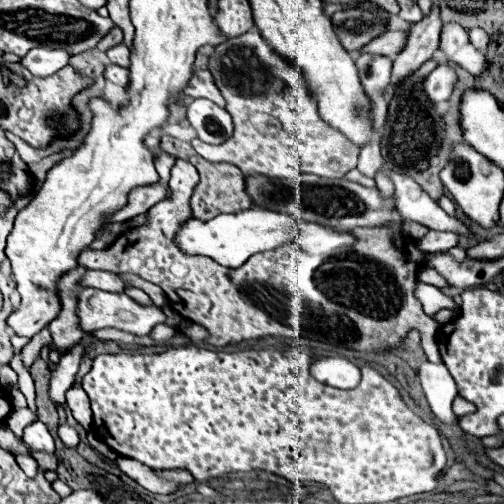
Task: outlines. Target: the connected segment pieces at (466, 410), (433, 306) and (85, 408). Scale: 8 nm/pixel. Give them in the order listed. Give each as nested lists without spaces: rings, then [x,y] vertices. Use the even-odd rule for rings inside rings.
[[[458,396],[458,398],[452,402],[452,408],[454,408],[454,412],[456,412],[458,416],[464,416],[464,414],[470,414],[470,412],[476,410],[476,406],[474,406],[472,402],[464,400],[462,396]]]
[[[420,280],[416,282],[414,296],[420,300],[424,312],[426,312],[430,318],[434,318],[434,316],[438,314],[438,310],[442,310],[442,308],[458,308],[452,298],[448,298],[446,294],[440,292],[440,288],[430,286],[430,284],[424,284],[424,282],[420,282]]]
[[[73,386],[66,392],[66,404],[72,410],[74,418],[88,430],[92,424],[92,410],[90,400],[82,387]]]

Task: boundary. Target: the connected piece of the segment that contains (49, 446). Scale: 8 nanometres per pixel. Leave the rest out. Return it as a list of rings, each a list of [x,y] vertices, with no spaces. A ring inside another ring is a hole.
[[[36,420],[36,422],[32,422],[32,424],[28,424],[24,428],[22,440],[24,440],[24,444],[30,450],[36,450],[36,452],[54,452],[54,438],[52,438],[48,428],[40,420]]]

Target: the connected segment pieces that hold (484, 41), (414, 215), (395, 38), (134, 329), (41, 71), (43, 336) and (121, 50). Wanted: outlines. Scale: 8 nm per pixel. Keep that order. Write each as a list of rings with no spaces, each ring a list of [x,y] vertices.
[[[470,28],[468,30],[468,34],[470,34],[470,40],[472,40],[472,44],[478,48],[478,50],[484,50],[486,46],[488,46],[488,34],[482,30],[482,28]]]
[[[382,168],[384,174],[392,180],[394,184],[394,200],[396,200],[396,210],[402,214],[404,220],[414,220],[430,230],[448,230],[448,232],[458,232],[458,234],[468,234],[470,230],[466,224],[460,220],[448,216],[430,196],[428,192],[414,182],[410,176],[392,172]]]
[[[388,30],[388,32],[376,36],[376,40],[370,40],[366,44],[366,48],[362,48],[360,52],[382,54],[382,56],[394,58],[398,52],[402,52],[404,44],[406,44],[406,30]]]
[[[82,288],[78,296],[78,316],[80,316],[80,326],[84,332],[94,332],[100,328],[116,328],[116,330],[130,332],[134,336],[146,336],[156,324],[166,320],[166,314],[156,304],[144,306],[132,300],[126,292],[112,294],[112,292],[104,292],[98,288]]]
[[[32,48],[32,52],[28,52],[20,64],[24,68],[28,68],[34,76],[38,78],[46,78],[52,76],[54,72],[58,72],[60,68],[64,68],[68,64],[70,54],[64,50],[48,50],[48,48]]]
[[[44,328],[40,334],[36,334],[22,350],[22,362],[24,362],[24,368],[30,370],[30,366],[36,362],[36,358],[40,356],[40,350],[44,346],[48,346],[52,342],[52,336],[50,336],[50,330]]]
[[[116,44],[108,50],[108,58],[110,58],[110,62],[126,68],[130,64],[130,50],[126,48],[126,44]]]

